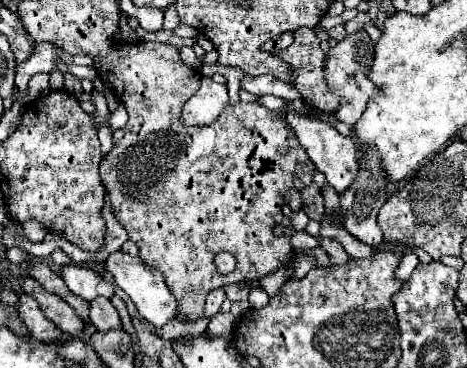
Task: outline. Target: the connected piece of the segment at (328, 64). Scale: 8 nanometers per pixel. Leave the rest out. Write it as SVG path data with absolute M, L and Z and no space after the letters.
M364 30L348 34L326 54L324 78L326 78L328 88L340 98L340 108L336 112L336 118L340 122L346 122L348 126L358 122L358 118L362 116L362 110L366 108L366 102L380 92L376 88L376 84L372 84L366 76L366 70L370 70L370 66L372 66L372 58L374 58L374 42L370 40L370 36Z

